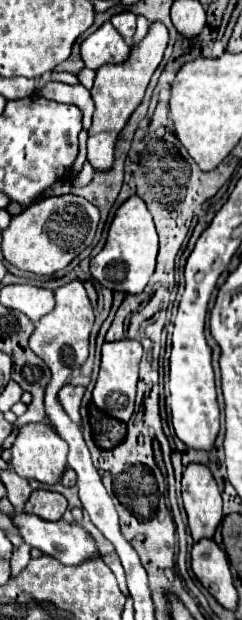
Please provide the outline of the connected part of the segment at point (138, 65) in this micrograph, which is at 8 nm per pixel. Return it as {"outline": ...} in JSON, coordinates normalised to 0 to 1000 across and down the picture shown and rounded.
{"outline":[[[632,37],[616,44],[616,53],[599,56],[599,63],[566,76],[550,76],[541,95],[525,102],[426,105],[401,115],[393,137],[376,144],[376,153],[393,163],[393,182],[384,182],[384,202],[368,208],[368,224],[360,224],[360,260],[376,263],[376,269],[393,276],[434,279],[467,269],[475,227],[483,227],[492,215],[508,211],[508,205],[525,202],[550,179],[591,163],[599,144],[624,131],[624,121],[640,118],[640,111],[657,108],[657,102],[674,95],[690,63],[698,63],[698,56],[690,56],[690,47],[674,44],[674,37]]]}

